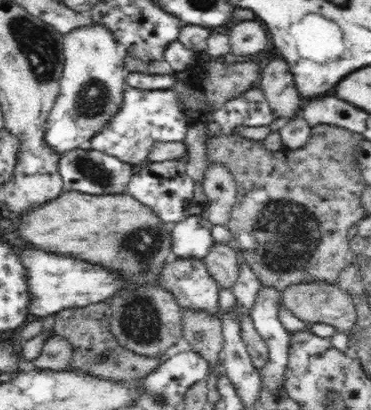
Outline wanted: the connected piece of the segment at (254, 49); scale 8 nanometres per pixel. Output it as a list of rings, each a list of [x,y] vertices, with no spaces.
[[[255,20],[236,21],[229,29],[230,52],[233,55],[257,55],[269,45],[268,30]]]

